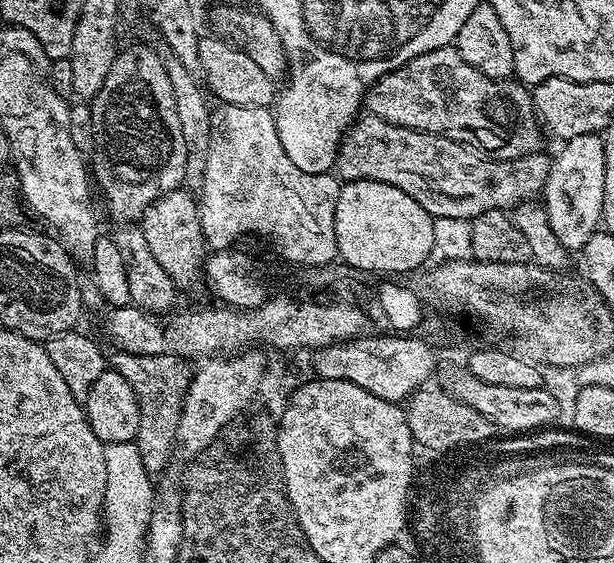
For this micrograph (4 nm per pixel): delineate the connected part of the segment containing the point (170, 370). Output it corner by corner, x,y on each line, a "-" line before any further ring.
113,352
108,354
108,364
116,373
123,375
127,383
131,383
131,391
135,391
135,399
139,403
139,431
135,444
143,459
143,467
149,474
157,475
168,463
169,452
175,449
177,419
185,399
185,390
189,388
190,370
185,370
184,360
171,355

